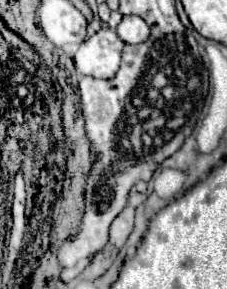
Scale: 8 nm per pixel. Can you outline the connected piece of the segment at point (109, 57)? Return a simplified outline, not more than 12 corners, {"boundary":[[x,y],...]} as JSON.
{"boundary":[[100,28],[74,54],[78,72],[112,78],[124,42]]}

